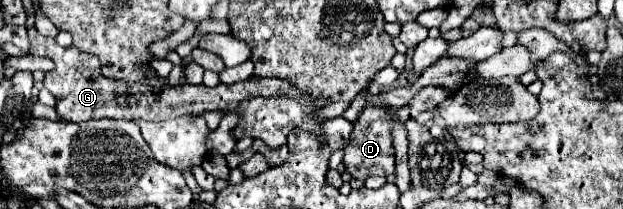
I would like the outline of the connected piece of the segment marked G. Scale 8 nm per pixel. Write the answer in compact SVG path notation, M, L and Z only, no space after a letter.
M35 27L29 29L29 43L33 49L33 55L49 57L55 63L55 69L45 73L45 87L53 93L57 99L57 113L65 121L81 123L89 119L123 119L123 121L163 121L163 119L173 119L185 113L205 113L213 109L223 109L223 111L235 111L239 105L247 99L253 97L285 97L291 99L299 105L309 105L309 107L327 107L331 105L329 97L315 97L293 83L279 81L279 79L257 79L257 81L239 81L233 85L219 83L217 87L207 87L203 83L195 85L189 81L169 85L169 79L165 79L165 91L161 91L157 97L151 91L151 85L143 83L127 83L127 81L117 81L109 79L101 73L101 63L95 55L83 53L77 47L59 47L55 39L41 35Z

